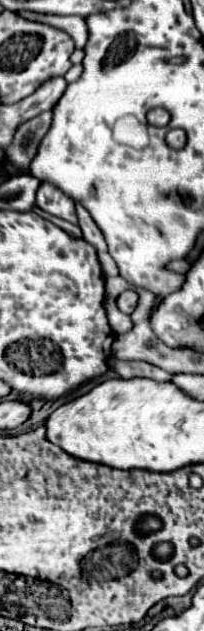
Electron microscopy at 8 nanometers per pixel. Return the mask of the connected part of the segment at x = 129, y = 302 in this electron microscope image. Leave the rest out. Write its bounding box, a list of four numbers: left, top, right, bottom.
[116,290,138,314]

